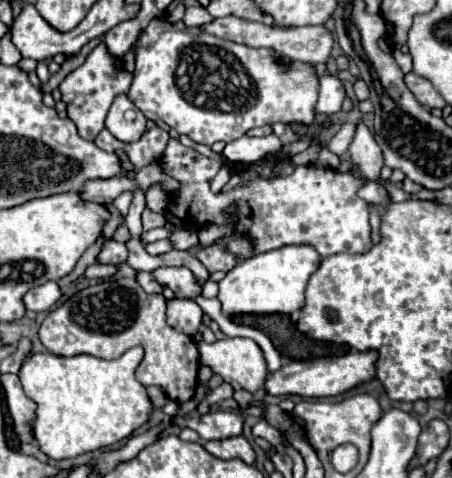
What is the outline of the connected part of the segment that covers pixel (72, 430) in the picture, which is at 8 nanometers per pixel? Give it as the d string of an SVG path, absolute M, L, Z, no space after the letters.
M134 346L126 354L122 354L116 360L102 360L88 354L78 356L54 356L50 352L44 354L32 354L20 368L18 376L22 380L24 392L30 400L36 402L36 418L32 424L32 434L40 450L50 456L52 460L66 460L76 458L86 452L94 452L106 446L112 446L124 438L128 438L136 428L146 424L154 412L154 404L146 392L146 386L142 386L134 372L138 364L144 358L144 348Z

